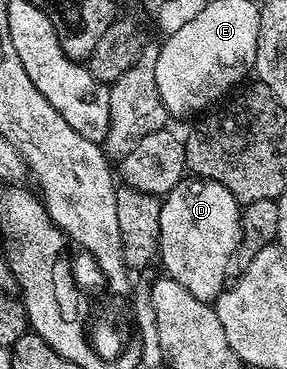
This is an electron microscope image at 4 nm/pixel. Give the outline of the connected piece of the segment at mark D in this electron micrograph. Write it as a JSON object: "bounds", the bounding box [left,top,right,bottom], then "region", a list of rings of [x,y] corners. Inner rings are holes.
{"bounds":[158,179,242,303],"region":[[[185,179],[170,191],[168,196],[160,203],[160,251],[158,254],[159,264],[164,264],[163,272],[172,277],[194,299],[212,303],[224,292],[228,277],[226,275],[226,263],[239,247],[240,239],[240,216],[242,206],[240,202],[222,187],[217,181],[206,181],[203,179]]]}

